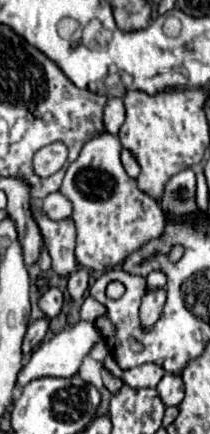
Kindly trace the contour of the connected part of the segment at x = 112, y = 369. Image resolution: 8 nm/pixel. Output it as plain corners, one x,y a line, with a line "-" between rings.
111,354
103,360
103,366
111,376
123,380
123,384
127,384
131,388
155,388
159,384
159,380
165,376
163,368
159,368
155,364
143,364
143,366
123,370
123,368
119,368
115,356
111,356

